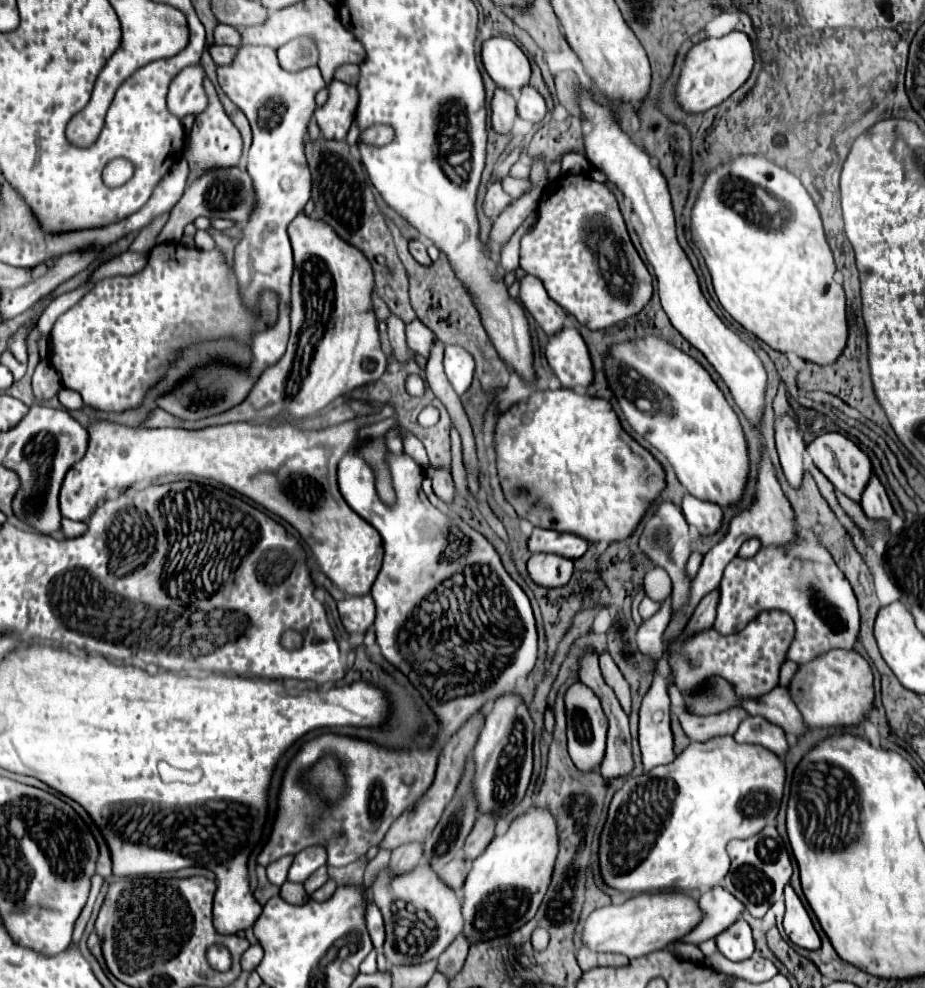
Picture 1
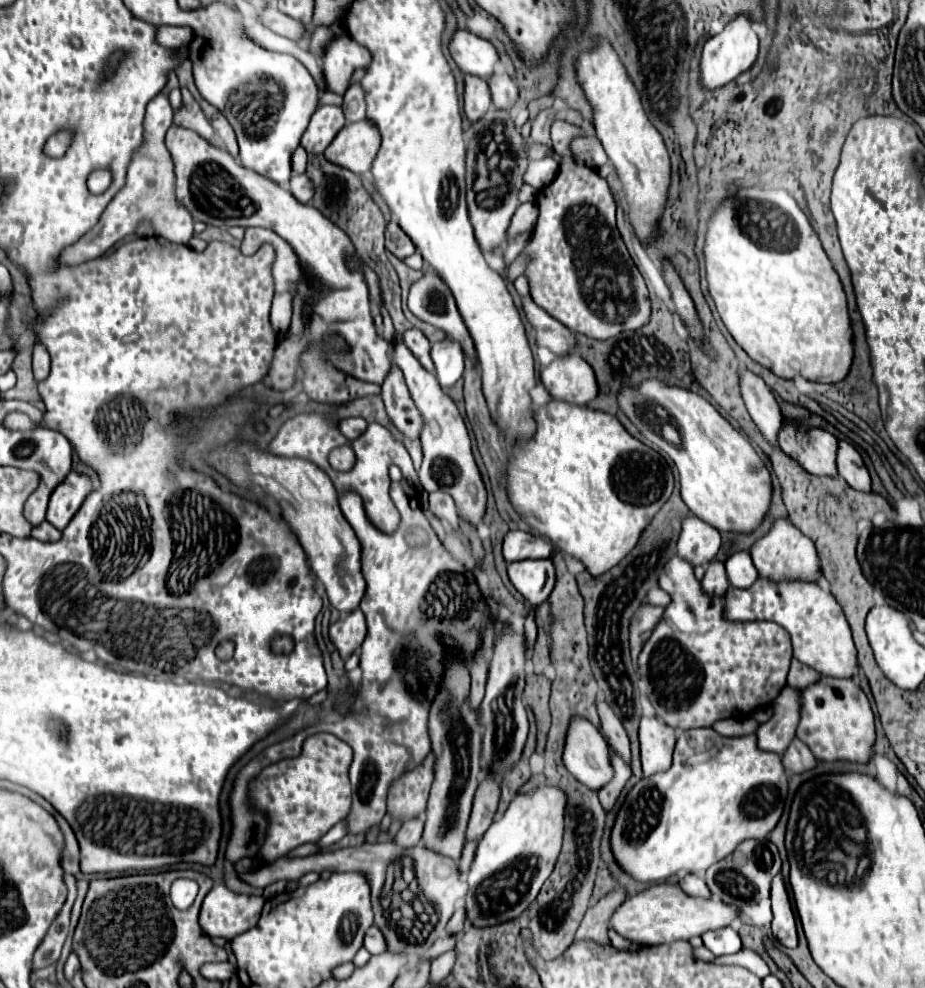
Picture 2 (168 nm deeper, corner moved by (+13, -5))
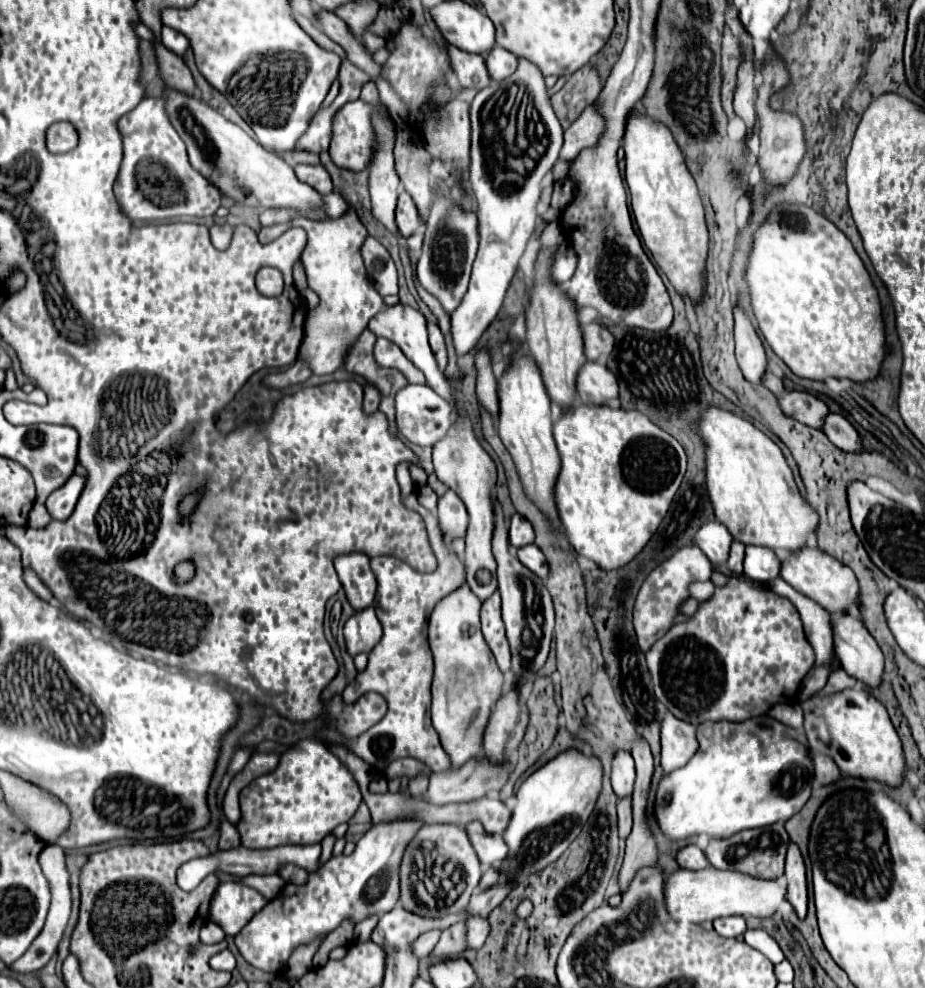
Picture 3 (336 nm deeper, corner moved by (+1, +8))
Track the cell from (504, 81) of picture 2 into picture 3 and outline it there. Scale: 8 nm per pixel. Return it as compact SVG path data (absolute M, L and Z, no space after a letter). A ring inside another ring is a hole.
M494 46L490 54L486 54L486 68L492 80L508 78L516 70L516 64L518 64L518 58L512 52L502 50L500 46Z

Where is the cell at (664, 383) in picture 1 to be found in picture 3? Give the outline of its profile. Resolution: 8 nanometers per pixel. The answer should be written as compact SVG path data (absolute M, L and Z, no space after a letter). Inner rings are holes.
M710 408L698 420L698 434L706 442L706 486L716 518L736 540L794 552L816 538L818 512L802 498L786 458L764 432L736 414Z

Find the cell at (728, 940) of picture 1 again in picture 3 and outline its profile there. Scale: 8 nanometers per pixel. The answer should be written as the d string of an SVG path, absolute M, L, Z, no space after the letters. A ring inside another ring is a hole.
M726 916L714 920L714 930L724 938L736 938L746 932L746 922L742 916Z

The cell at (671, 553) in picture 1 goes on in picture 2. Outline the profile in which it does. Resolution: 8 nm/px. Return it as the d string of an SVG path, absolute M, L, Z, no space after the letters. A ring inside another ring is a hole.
M672 557L666 563L662 575L658 575L658 587L662 587L672 601L664 609L664 617L652 631L650 639L644 643L638 659L640 679L646 683L646 691L656 715L670 727L694 729L710 727L718 719L746 715L756 707L772 705L776 695L786 685L792 659L790 635L770 621L726 623L722 619L722 597L706 597L694 577L692 565L680 557Z

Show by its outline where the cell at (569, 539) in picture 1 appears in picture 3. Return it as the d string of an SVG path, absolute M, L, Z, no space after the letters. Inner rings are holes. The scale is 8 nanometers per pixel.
M514 514L512 516L512 522L510 522L508 538L510 538L510 544L514 548L520 548L520 546L526 546L526 544L532 544L534 542L534 530L532 530L530 522L524 516Z

